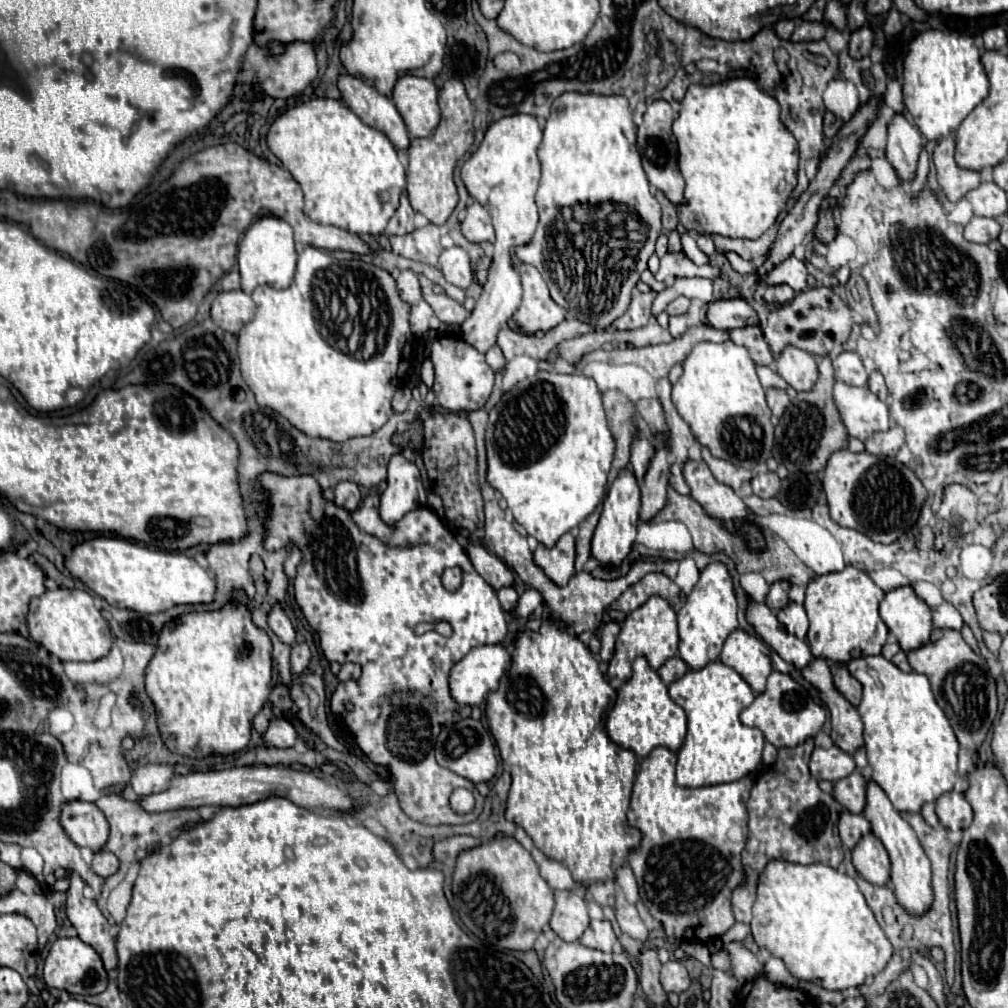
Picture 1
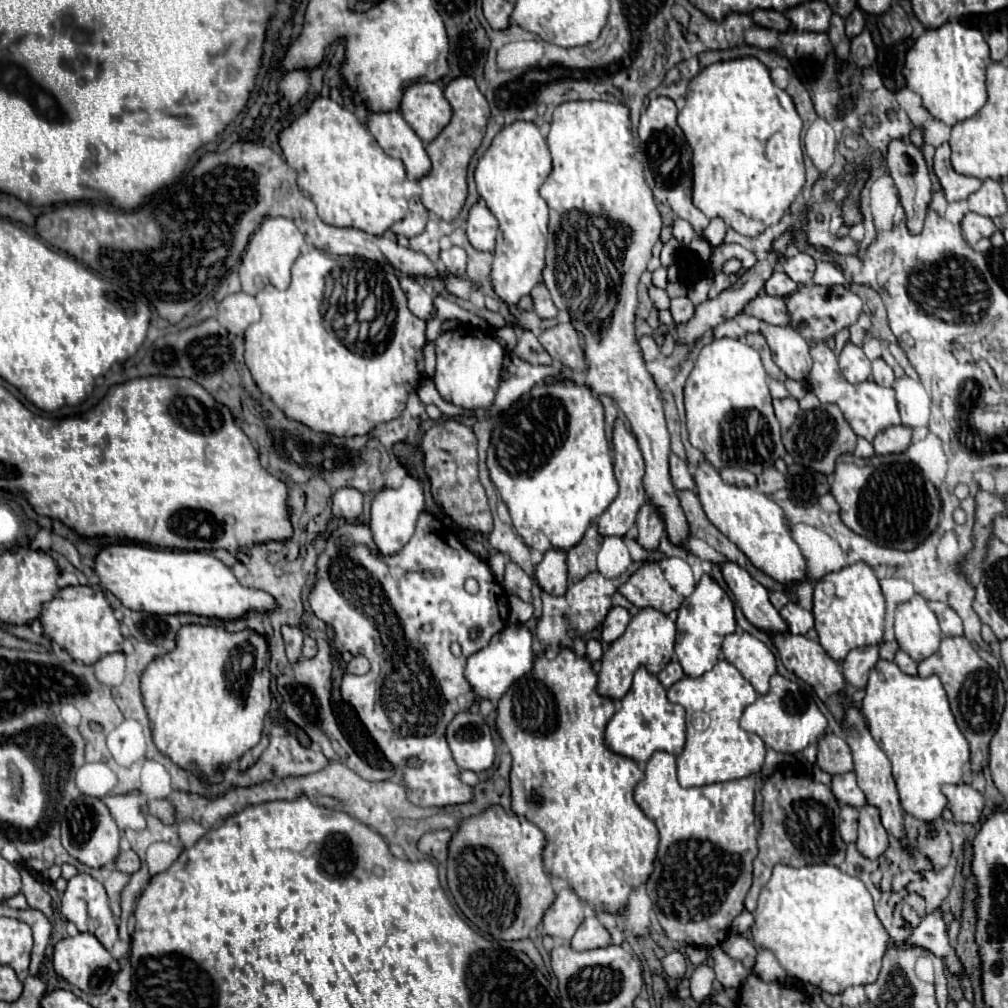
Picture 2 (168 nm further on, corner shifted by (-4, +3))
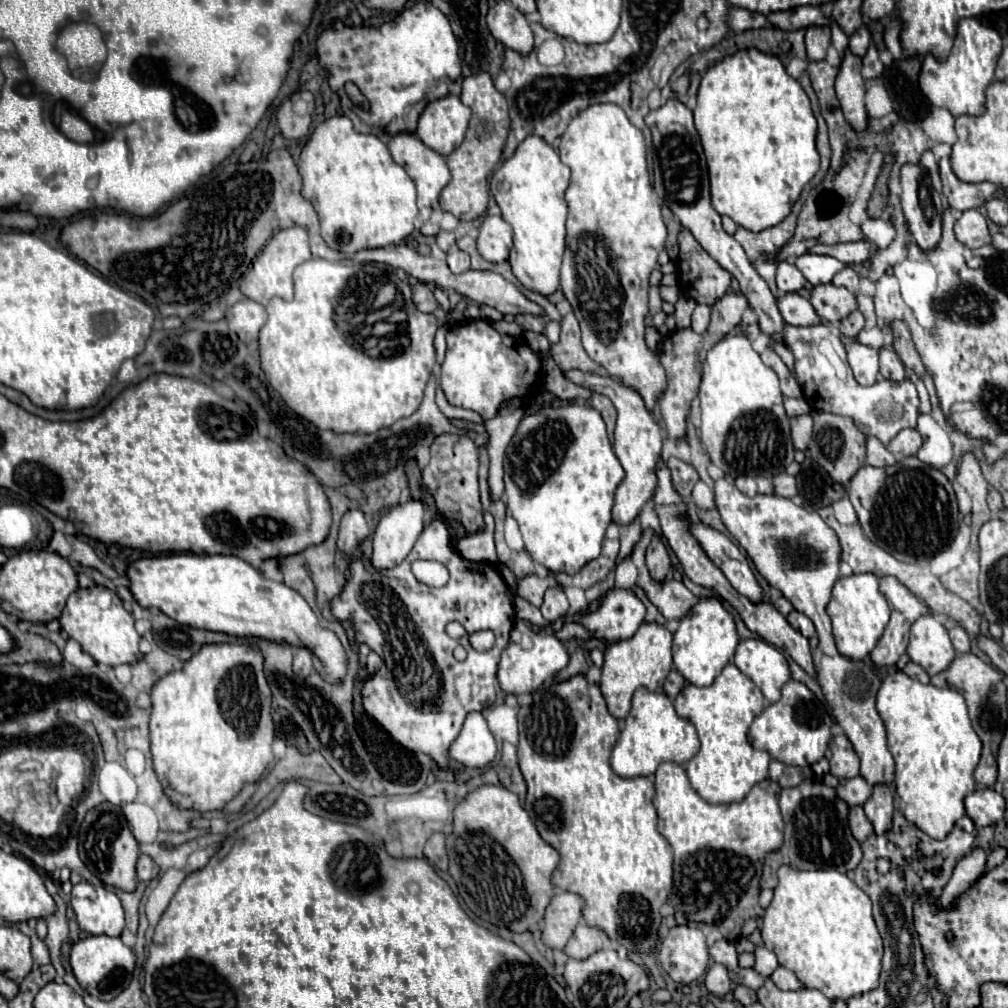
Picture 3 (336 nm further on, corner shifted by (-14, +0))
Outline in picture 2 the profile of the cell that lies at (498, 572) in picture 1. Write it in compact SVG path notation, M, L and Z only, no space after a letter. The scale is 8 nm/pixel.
M508 562L508 564L506 564L504 584L506 584L506 590L508 590L510 594L520 596L524 602L532 602L532 594L530 594L532 578L530 578L518 564L514 564L514 562Z

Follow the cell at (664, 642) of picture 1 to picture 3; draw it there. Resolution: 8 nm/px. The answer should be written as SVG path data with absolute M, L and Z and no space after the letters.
M642 623L638 627L638 631L630 637L630 639L622 639L622 641L614 641L608 645L608 649L604 651L604 667L602 667L602 679L600 679L600 691L606 699L608 711L612 717L616 719L626 719L630 713L630 701L632 701L632 693L638 687L646 687L648 691L662 691L662 683L666 679L666 675L672 669L672 633L658 625L658 623Z

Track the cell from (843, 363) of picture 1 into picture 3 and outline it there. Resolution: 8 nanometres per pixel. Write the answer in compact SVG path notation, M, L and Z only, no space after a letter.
M854 341L848 349L848 363L860 385L874 385L878 375L878 351Z

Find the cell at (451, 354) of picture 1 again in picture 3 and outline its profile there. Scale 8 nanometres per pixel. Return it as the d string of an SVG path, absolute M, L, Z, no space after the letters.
M470 321L452 327L446 335L446 357L440 371L440 387L450 405L472 409L492 419L512 399L530 397L540 375L540 357L520 337L500 335L488 321Z

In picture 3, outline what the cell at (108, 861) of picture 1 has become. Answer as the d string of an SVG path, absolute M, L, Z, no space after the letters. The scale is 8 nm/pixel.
M140 855L138 865L136 865L136 871L138 871L138 879L144 881L144 883L148 883L148 881L152 881L154 877L158 877L160 867L158 867L148 855Z

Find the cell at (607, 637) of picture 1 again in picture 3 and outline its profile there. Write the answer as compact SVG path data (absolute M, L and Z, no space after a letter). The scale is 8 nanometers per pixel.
M610 589L590 615L578 617L598 639L620 641L628 639L642 625L646 615L644 603L632 589Z

